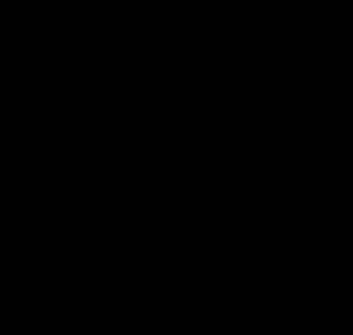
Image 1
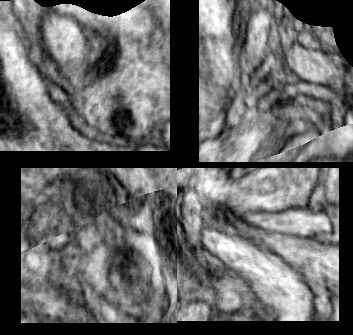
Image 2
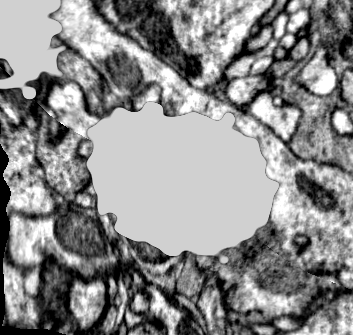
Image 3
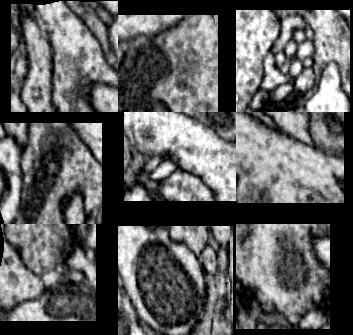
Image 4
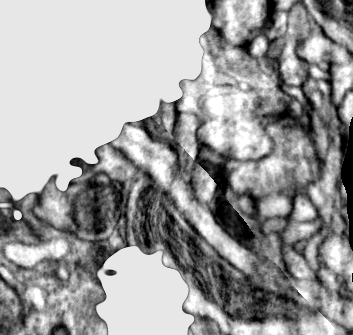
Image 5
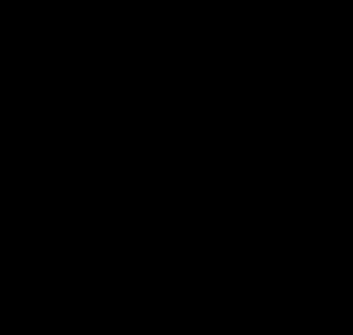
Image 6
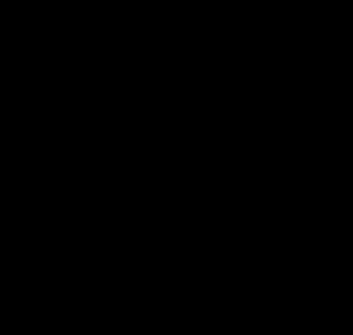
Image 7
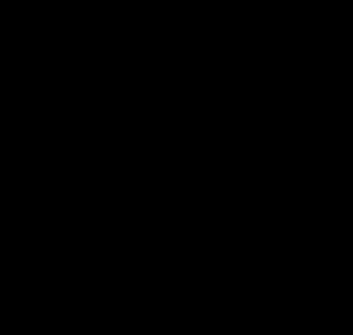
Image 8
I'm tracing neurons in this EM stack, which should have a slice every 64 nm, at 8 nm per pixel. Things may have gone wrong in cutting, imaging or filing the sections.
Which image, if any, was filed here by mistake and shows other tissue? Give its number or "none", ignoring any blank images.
none

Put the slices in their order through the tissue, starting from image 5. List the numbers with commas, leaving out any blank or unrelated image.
5, 2, 4, 3

